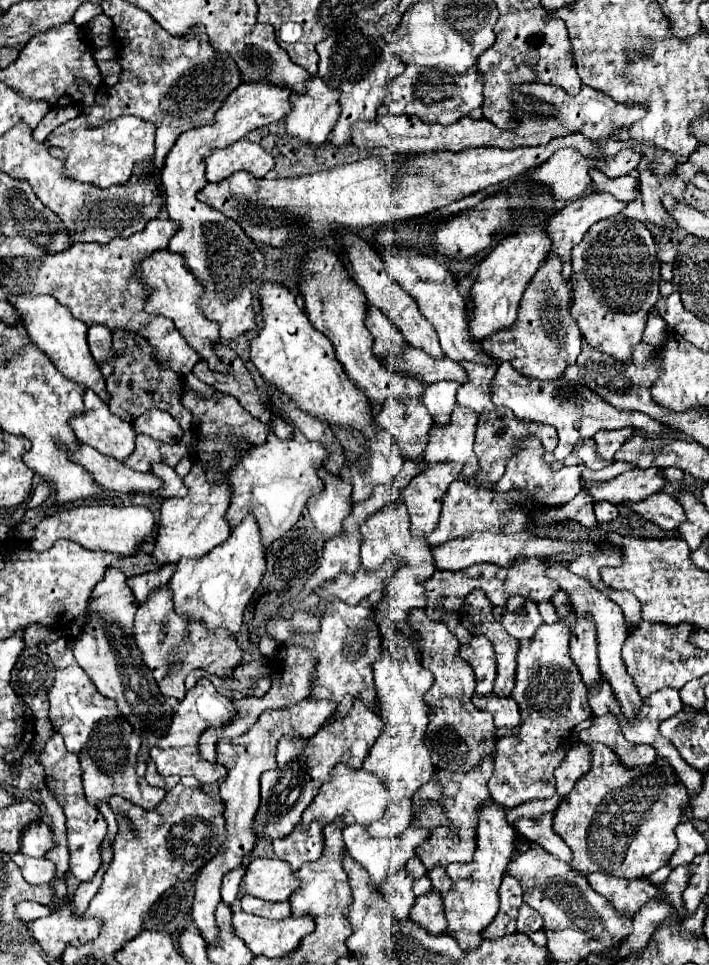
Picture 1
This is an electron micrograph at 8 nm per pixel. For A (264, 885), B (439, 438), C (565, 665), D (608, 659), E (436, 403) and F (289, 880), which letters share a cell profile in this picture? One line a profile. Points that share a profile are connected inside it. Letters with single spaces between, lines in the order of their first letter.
A F
B
C
D
E

